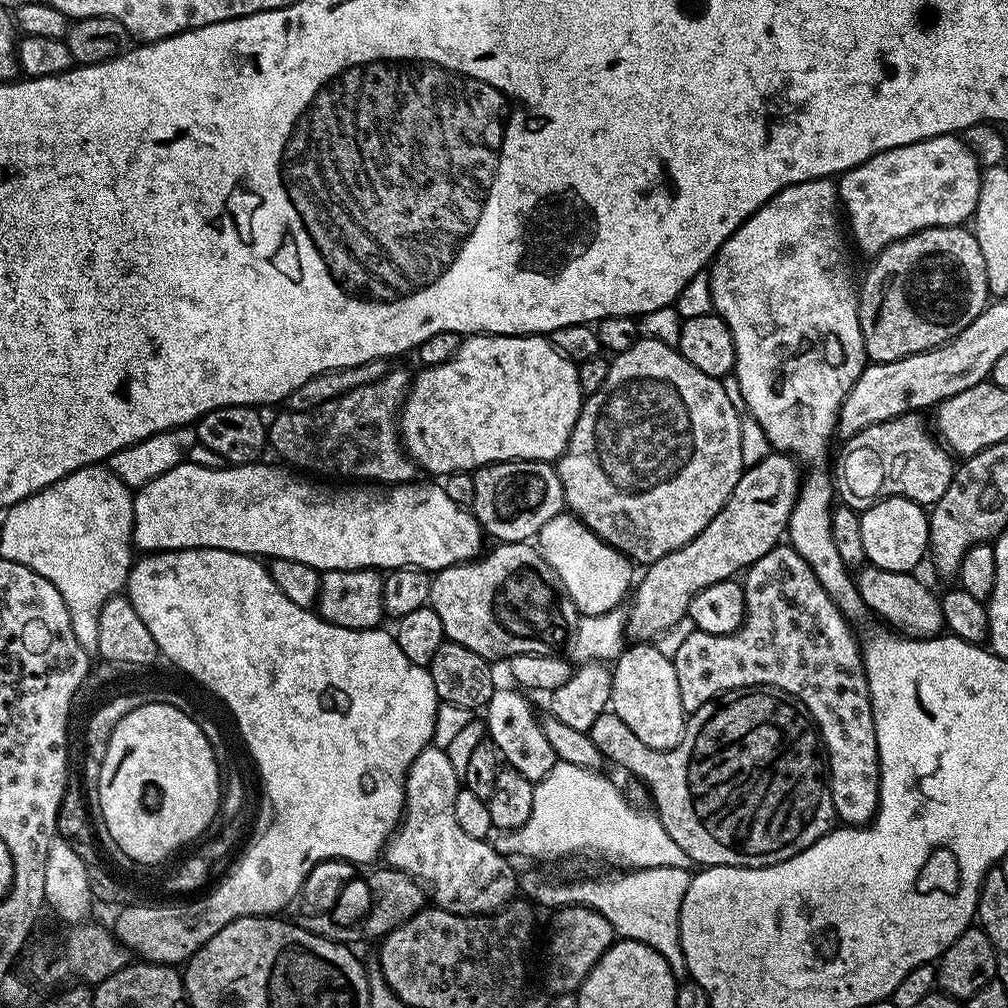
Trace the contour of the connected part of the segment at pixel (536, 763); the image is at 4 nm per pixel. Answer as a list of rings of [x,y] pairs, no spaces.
[[[497,687],[483,709],[484,724],[488,727],[486,736],[500,751],[503,763],[507,767],[518,770],[522,778],[535,782],[546,778],[546,774],[550,774],[552,767],[558,763],[554,746],[546,742],[546,734],[540,725],[541,719],[532,710],[526,698],[528,696],[519,687],[509,687]]]

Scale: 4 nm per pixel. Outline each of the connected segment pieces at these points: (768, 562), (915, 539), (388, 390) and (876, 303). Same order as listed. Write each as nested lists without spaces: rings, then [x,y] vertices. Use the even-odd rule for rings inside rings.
[[[777,546],[762,554],[762,558],[743,573],[742,583],[746,615],[740,628],[725,636],[699,630],[692,632],[672,658],[685,713],[694,713],[706,701],[741,686],[767,686],[789,692],[806,705],[816,721],[826,749],[826,772],[832,775],[830,799],[836,807],[837,817],[848,826],[867,825],[880,807],[880,755],[876,745],[872,699],[868,693],[868,680],[864,677],[862,644],[852,633],[853,625],[840,613],[838,606],[834,606],[830,594],[826,594],[806,558],[791,546]]]
[[[888,496],[873,502],[860,512],[862,522],[862,550],[864,559],[873,568],[891,572],[912,572],[929,551],[929,513],[925,505],[905,496]]]
[[[393,367],[380,380],[330,398],[314,410],[281,410],[268,424],[271,451],[273,448],[285,465],[320,478],[349,476],[347,479],[352,482],[375,482],[381,486],[415,481],[418,469],[400,443],[398,427],[398,413],[409,387],[410,372]]]
[[[964,226],[927,228],[902,238],[875,253],[872,265],[858,288],[860,329],[864,339],[864,355],[871,363],[885,364],[910,354],[925,352],[953,340],[990,303],[986,282],[986,262],[974,234]]]

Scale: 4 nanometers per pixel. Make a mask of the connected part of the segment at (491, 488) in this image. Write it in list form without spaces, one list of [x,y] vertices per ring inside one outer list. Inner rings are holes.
[[[500,460],[474,473],[474,502],[470,506],[481,529],[493,541],[519,544],[539,537],[550,518],[565,511],[563,482],[546,460]]]

